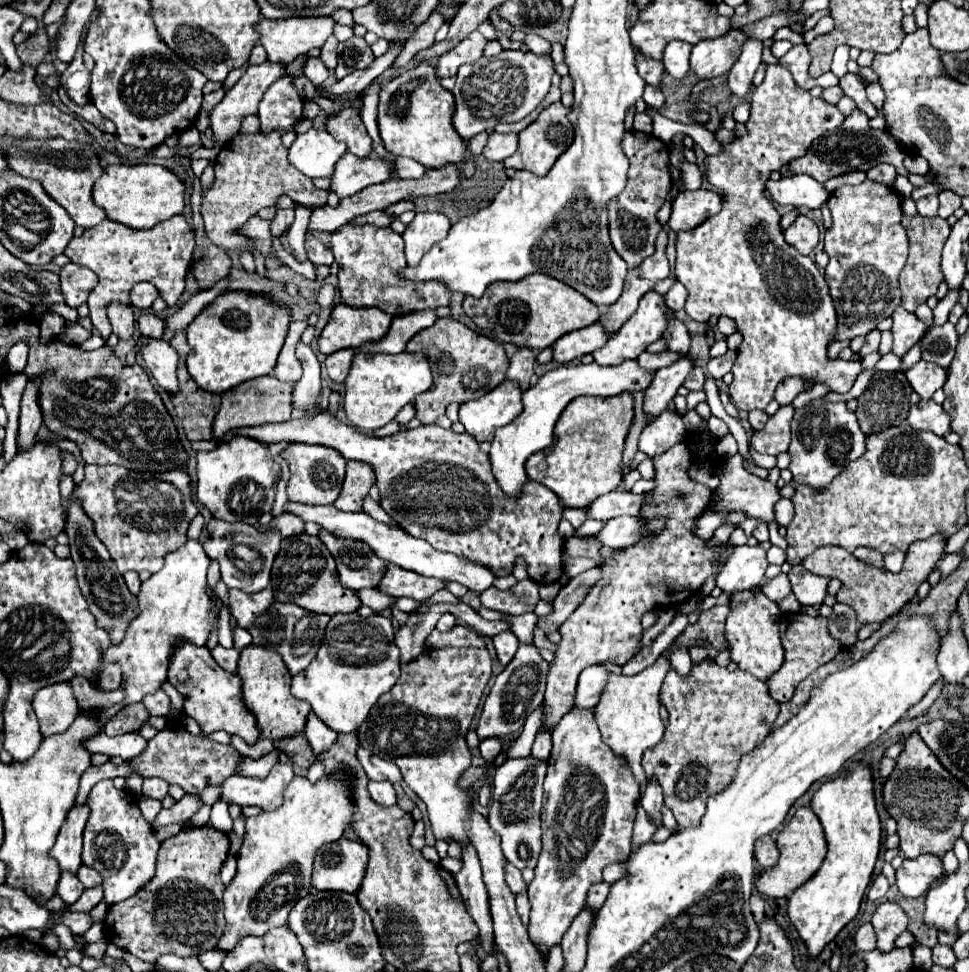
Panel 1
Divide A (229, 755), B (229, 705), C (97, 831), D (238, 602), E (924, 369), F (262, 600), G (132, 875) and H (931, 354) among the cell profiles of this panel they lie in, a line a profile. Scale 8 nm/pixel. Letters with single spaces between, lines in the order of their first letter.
A
B
C G
D F
E
H

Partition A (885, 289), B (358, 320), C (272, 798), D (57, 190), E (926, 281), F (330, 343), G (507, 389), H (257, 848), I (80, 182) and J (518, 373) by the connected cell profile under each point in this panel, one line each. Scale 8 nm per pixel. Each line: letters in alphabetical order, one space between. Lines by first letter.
A
B F
C
D I
E
G
H
J

